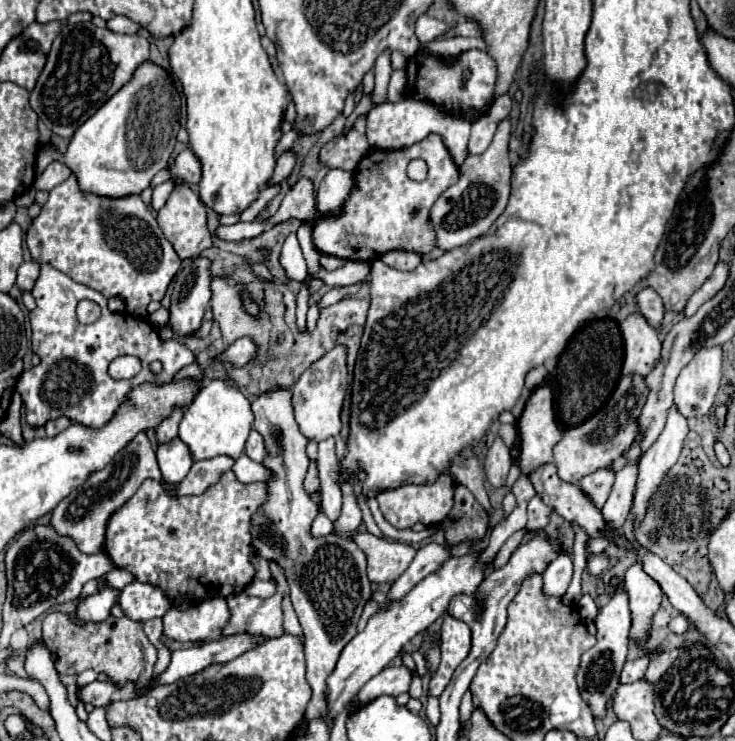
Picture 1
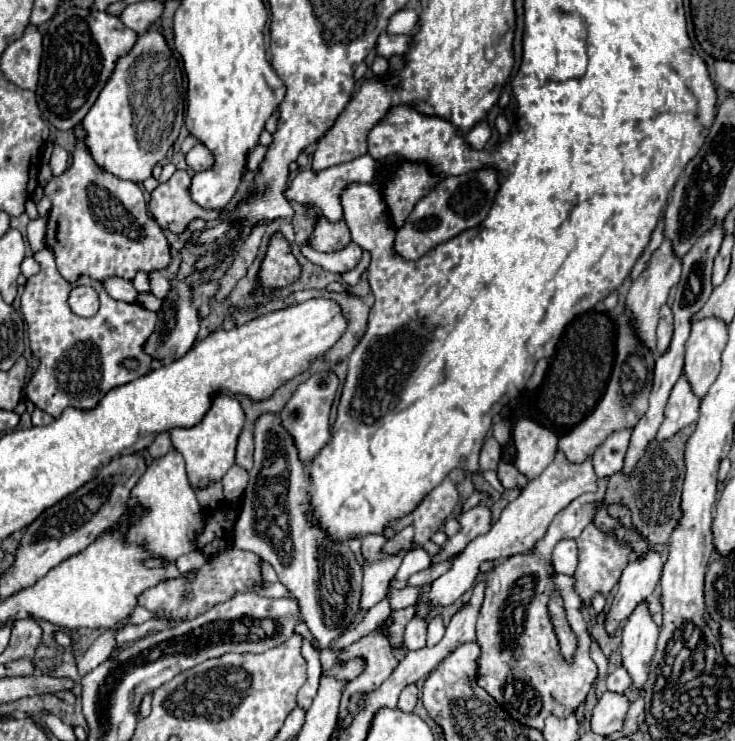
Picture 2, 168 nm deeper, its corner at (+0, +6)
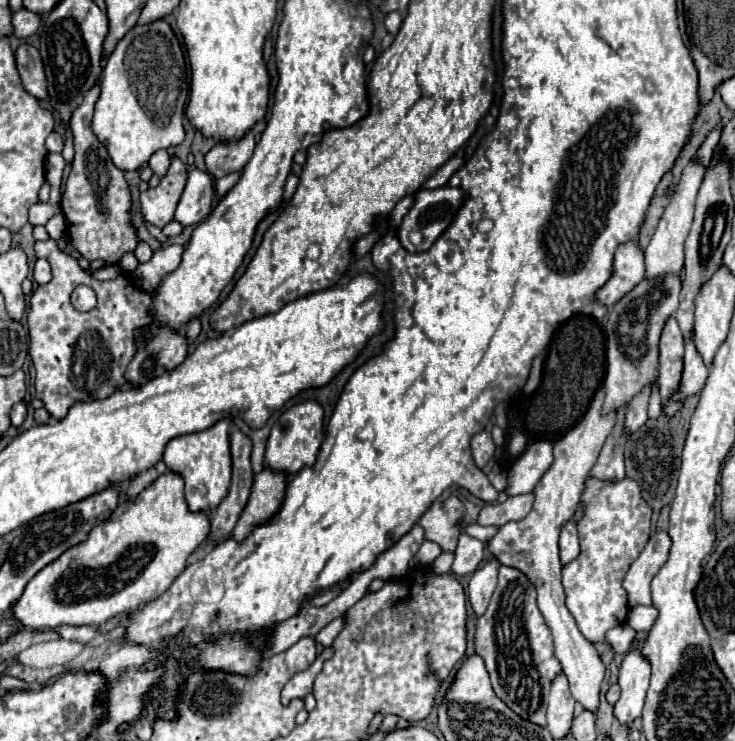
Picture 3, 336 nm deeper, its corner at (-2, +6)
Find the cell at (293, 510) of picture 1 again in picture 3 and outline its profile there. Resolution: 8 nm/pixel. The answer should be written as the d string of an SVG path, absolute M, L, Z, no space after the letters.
M264 468L260 474L254 476L250 500L244 512L240 514L240 520L232 532L236 540L244 540L252 532L254 526L266 522L280 510L282 500L284 500L286 482L288 482L288 474L272 472L268 468Z

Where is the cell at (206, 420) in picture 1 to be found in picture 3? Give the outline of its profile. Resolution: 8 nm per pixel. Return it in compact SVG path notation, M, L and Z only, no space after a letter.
M220 420L212 428L204 432L194 432L194 434L184 434L176 436L166 444L164 450L164 464L168 470L178 472L184 478L184 494L190 512L204 512L208 508L216 508L228 494L230 488L230 420Z

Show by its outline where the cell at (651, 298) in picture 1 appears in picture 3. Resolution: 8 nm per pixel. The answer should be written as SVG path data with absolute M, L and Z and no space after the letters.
M670 318L662 330L660 338L660 366L658 366L658 388L662 402L678 390L682 378L682 356L684 356L684 336L678 322Z

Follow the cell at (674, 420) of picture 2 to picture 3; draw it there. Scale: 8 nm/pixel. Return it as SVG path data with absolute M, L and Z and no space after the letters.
M694 338L686 340L686 354L684 354L684 372L682 372L682 382L678 392L666 402L666 412L674 414L682 408L682 400L688 398L690 394L696 394L702 390L708 378L708 366L704 364L702 356L698 356L698 350L694 348Z

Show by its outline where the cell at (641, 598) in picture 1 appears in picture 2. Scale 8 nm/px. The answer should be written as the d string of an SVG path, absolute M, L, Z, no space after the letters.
M642 600L622 630L622 664L632 676L632 686L642 688L648 678L648 664L656 652L660 628L652 620L648 600Z

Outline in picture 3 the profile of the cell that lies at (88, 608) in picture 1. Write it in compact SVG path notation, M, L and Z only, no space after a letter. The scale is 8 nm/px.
M166 472L162 474L152 486L148 486L144 492L140 492L136 498L132 500L124 500L114 512L112 516L106 520L106 522L100 522L96 524L92 530L90 530L90 536L82 542L82 544L76 544L74 548L68 548L66 552L62 552L62 556L58 556L58 560L50 562L46 568L42 568L26 586L26 592L22 594L22 598L16 602L14 606L14 616L28 628L54 628L54 626L60 626L60 624L70 624L70 626L98 626L102 622L106 622L108 618L120 614L120 612L134 612L138 608L142 608L146 602L158 598L162 592L166 592L166 588L176 580L176 576L186 568L186 560L188 556L200 546L200 542L208 536L210 532L210 518L204 514L204 512L190 512L188 506L186 506L186 500L184 500L184 480L174 474L174 472Z

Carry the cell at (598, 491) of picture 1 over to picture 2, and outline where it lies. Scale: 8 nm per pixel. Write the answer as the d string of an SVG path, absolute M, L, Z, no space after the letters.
M622 430L616 432L612 436L606 438L606 442L594 452L592 456L592 464L596 470L596 476L614 476L616 472L622 470L622 462L624 462L624 454L630 442L630 434L632 430Z

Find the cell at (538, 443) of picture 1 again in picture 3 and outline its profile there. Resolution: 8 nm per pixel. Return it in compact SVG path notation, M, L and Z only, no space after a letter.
M546 440L532 442L512 464L512 474L508 474L508 484L504 492L508 496L528 494L534 490L538 480L546 474L552 464L552 444Z

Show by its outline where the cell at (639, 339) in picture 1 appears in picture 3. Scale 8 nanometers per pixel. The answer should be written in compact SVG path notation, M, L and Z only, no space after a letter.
M692 158L684 170L682 170L682 176L680 176L680 182L676 186L676 192L670 200L670 204L666 206L662 218L660 218L660 224L646 248L646 278L656 278L656 276L664 276L668 272L672 274L680 274L682 272L682 264L684 264L684 240L690 232L690 224L692 224L692 216L694 216L694 202L696 202L696 194L698 194L698 188L702 184L702 178L704 178L704 166Z

